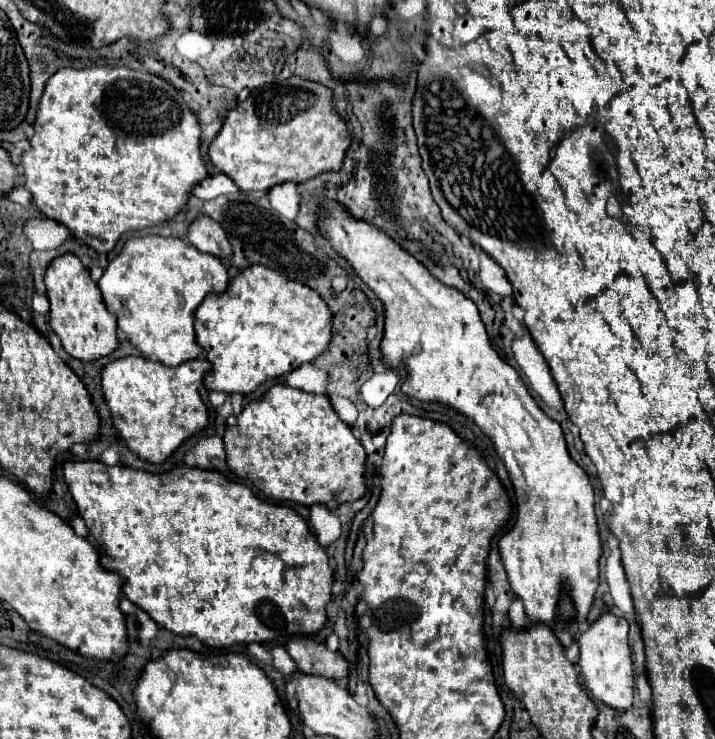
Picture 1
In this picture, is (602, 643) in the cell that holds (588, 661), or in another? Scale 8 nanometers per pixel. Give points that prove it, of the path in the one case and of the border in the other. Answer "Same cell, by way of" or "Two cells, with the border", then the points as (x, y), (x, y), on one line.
Same cell, by way of (590, 657)

